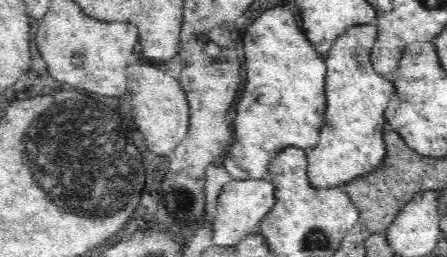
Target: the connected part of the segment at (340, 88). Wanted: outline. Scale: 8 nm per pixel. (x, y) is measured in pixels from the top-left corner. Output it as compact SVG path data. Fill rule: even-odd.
M376 24L352 26L333 42L325 58L328 66L326 120L318 146L306 150L307 174L315 187L340 187L356 177L369 176L386 158L382 138L386 124L384 112L387 112L389 102L395 99L395 86L390 78L382 78L371 63L371 52L377 36Z

